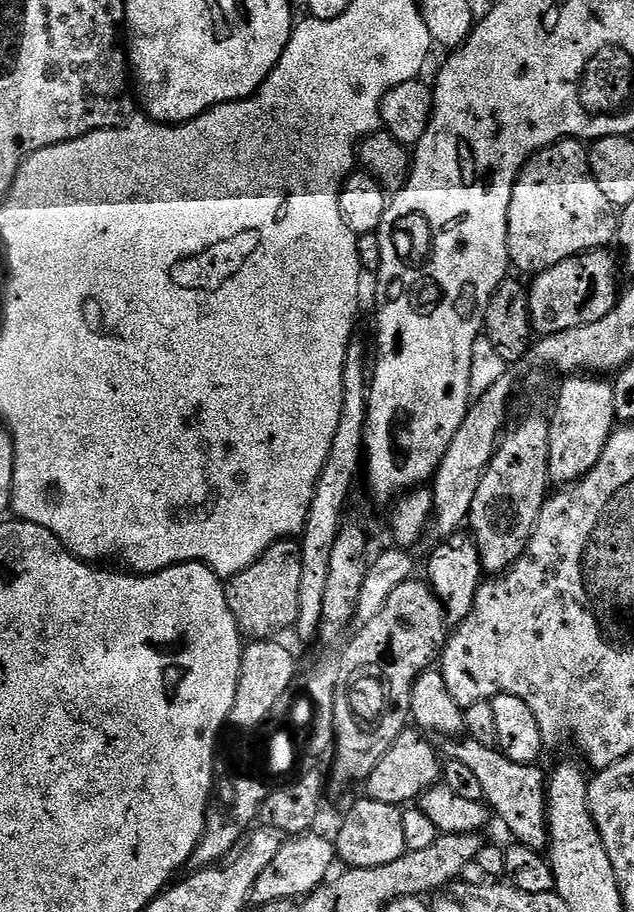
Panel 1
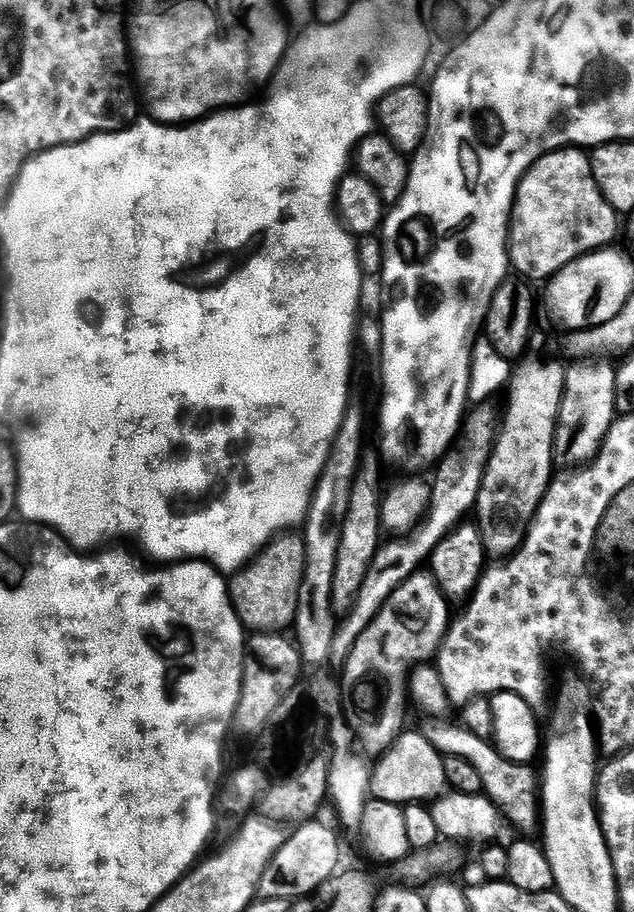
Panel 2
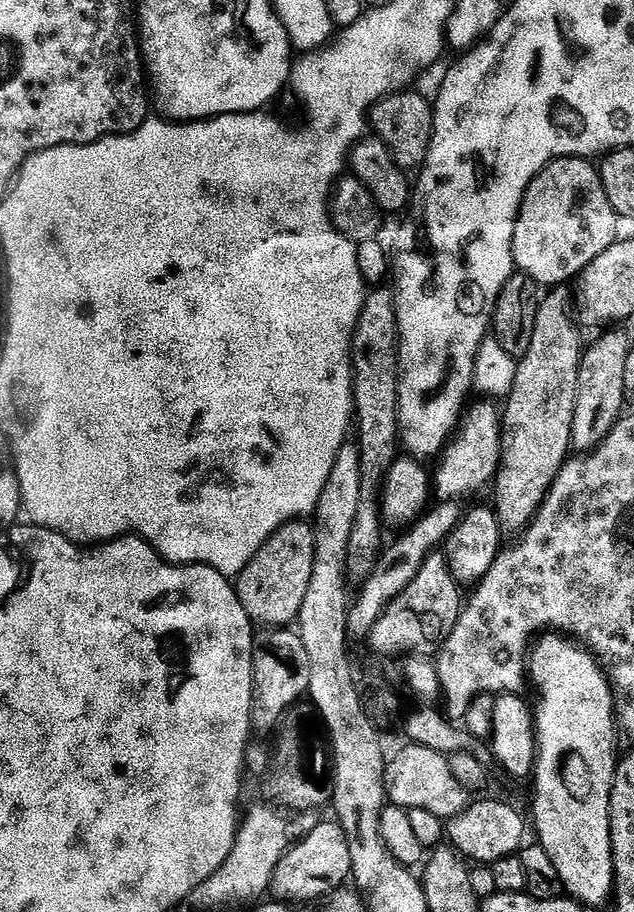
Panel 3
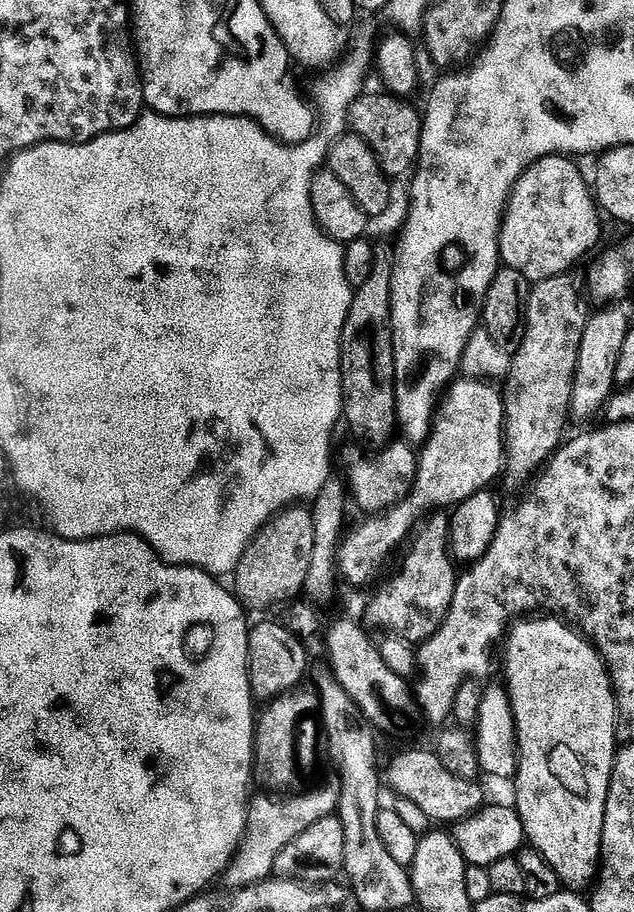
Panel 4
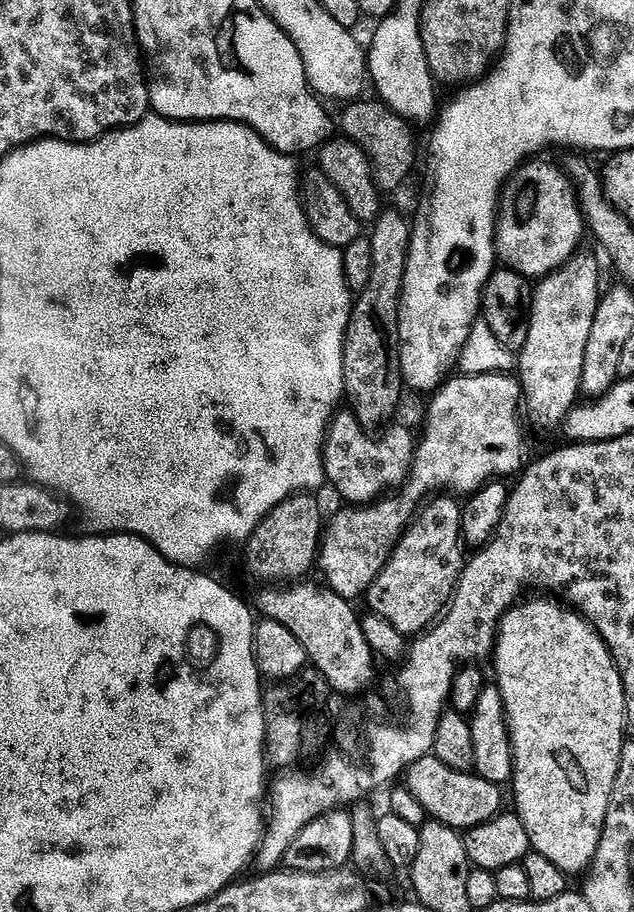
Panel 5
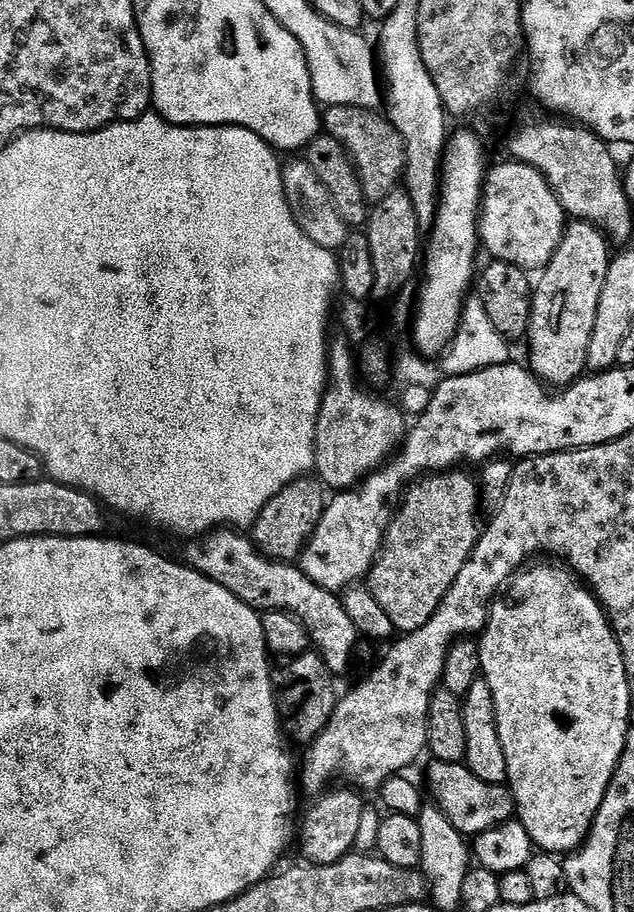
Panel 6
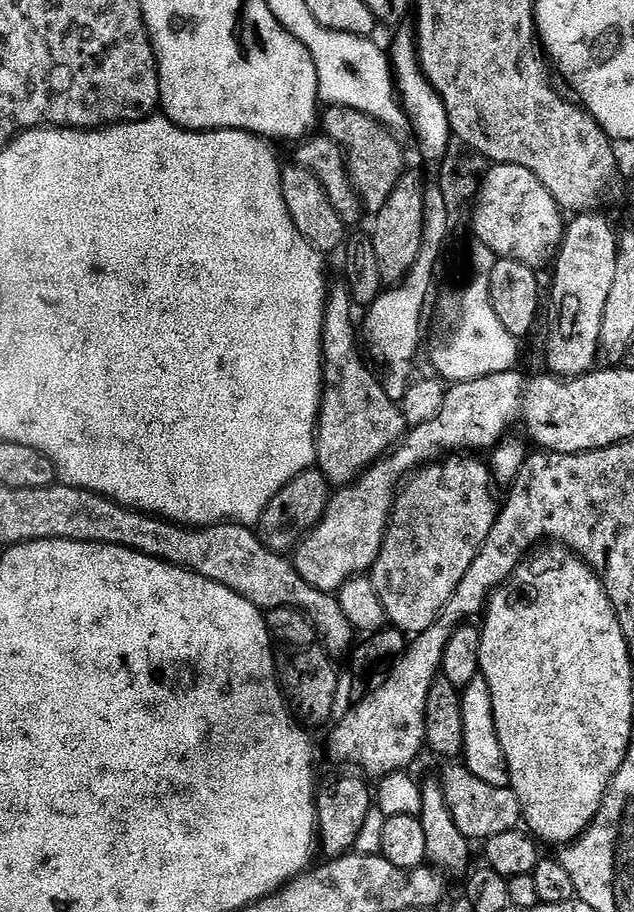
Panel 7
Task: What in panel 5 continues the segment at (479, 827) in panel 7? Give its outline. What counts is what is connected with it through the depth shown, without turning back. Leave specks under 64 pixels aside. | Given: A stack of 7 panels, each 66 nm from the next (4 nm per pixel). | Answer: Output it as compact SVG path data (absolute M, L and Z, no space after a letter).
M429 755L418 758L406 771L406 787L422 802L425 813L439 824L445 824L457 830L467 830L482 826L500 815L505 807L501 785L486 782L486 778L476 775L475 771L459 772L437 756Z

